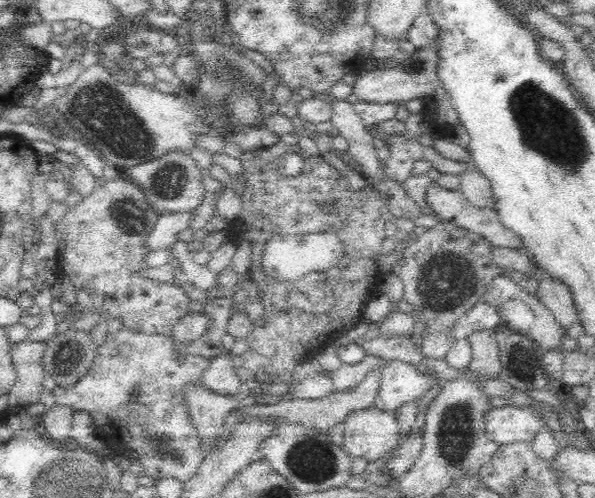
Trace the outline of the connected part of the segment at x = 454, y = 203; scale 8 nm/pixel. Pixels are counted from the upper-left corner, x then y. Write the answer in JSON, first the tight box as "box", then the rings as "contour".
{"box":[426,182,521,248],"contour":[[[432,182],[426,188],[426,203],[428,203],[430,211],[438,215],[442,225],[446,227],[464,229],[479,234],[485,241],[488,241],[496,248],[521,248],[521,238],[503,225],[499,212],[495,209],[473,206],[458,189],[448,190],[439,186],[438,183]]]}

